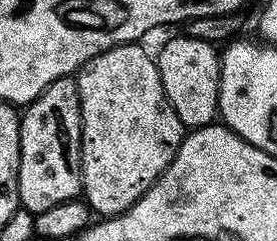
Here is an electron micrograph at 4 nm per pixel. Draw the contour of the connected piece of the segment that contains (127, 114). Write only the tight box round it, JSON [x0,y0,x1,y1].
[76,43,184,217]

